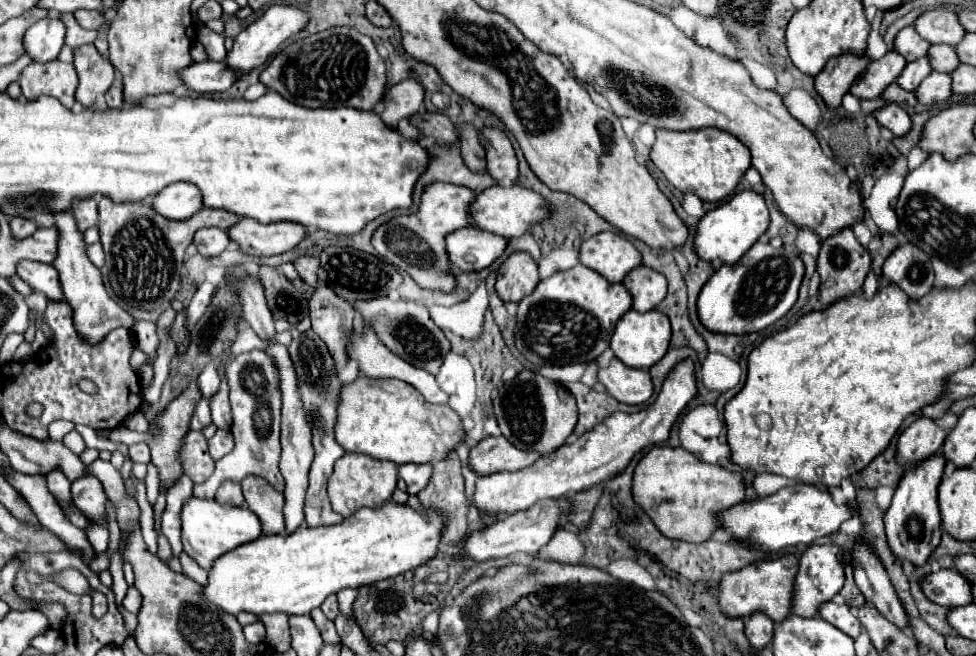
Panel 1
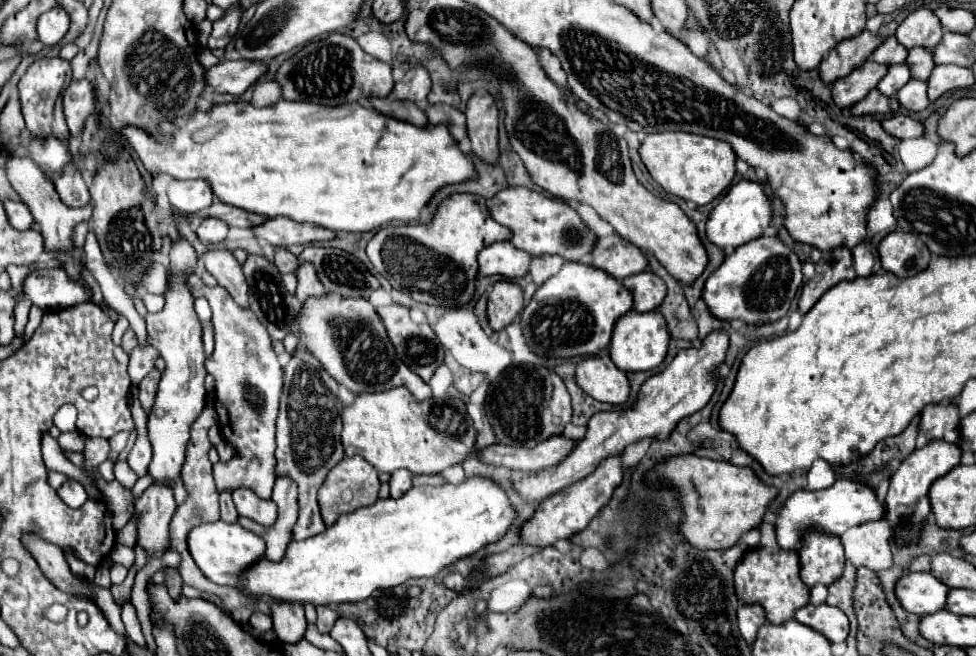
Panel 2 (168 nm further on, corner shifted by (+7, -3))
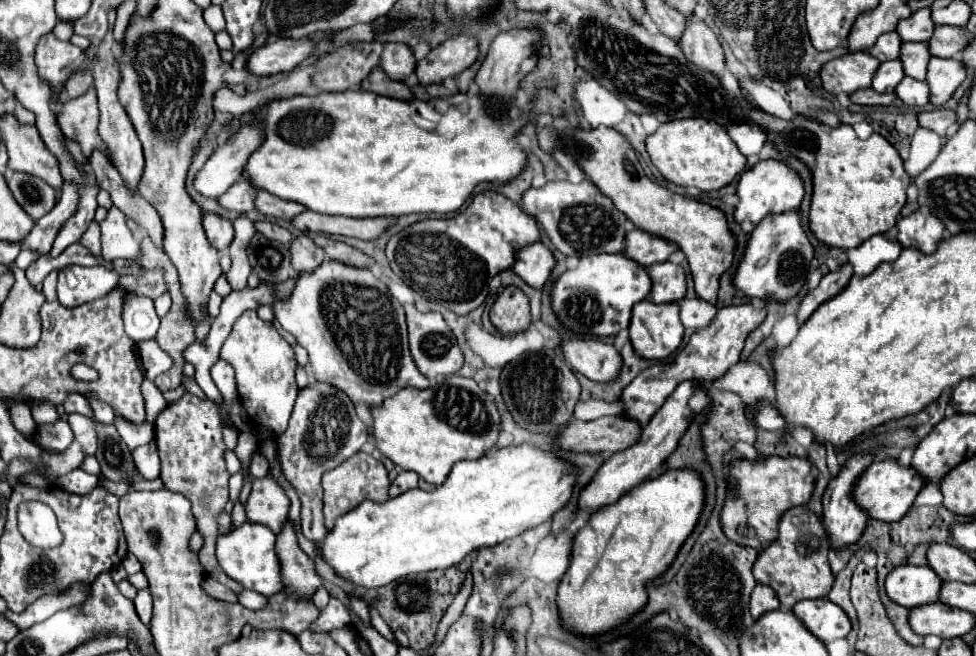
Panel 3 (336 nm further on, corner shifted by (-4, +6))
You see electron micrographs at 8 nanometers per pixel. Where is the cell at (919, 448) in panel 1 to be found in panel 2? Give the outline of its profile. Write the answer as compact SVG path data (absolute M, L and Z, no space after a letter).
M950 403L930 405L920 415L918 433L924 435L926 441L944 439L950 431L958 427L958 421L960 421L960 415L958 415L956 405L950 405Z

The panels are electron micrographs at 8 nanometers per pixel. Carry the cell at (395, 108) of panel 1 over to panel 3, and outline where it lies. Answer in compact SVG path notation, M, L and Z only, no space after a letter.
M453 36L431 50L427 58L417 62L415 74L419 84L441 84L447 78L471 68L479 56L479 42L473 36Z

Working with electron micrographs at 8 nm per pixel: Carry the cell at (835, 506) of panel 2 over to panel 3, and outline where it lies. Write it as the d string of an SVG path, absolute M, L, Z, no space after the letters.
M885 458L885 460L875 460L859 478L855 490L853 490L853 498L857 500L857 504L869 512L871 518L881 520L881 522L897 522L901 520L911 508L913 502L919 494L919 490L923 488L925 480L921 478L921 474L917 474L915 468L911 466L901 466L899 460L895 458Z

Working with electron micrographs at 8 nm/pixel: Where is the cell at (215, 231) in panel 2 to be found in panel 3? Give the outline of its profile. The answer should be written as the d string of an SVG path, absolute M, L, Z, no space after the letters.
M241 178L239 182L235 182L221 198L221 206L227 208L227 210L235 210L239 214L243 212L249 212L255 208L255 196L257 196L257 188L249 182L249 178Z

